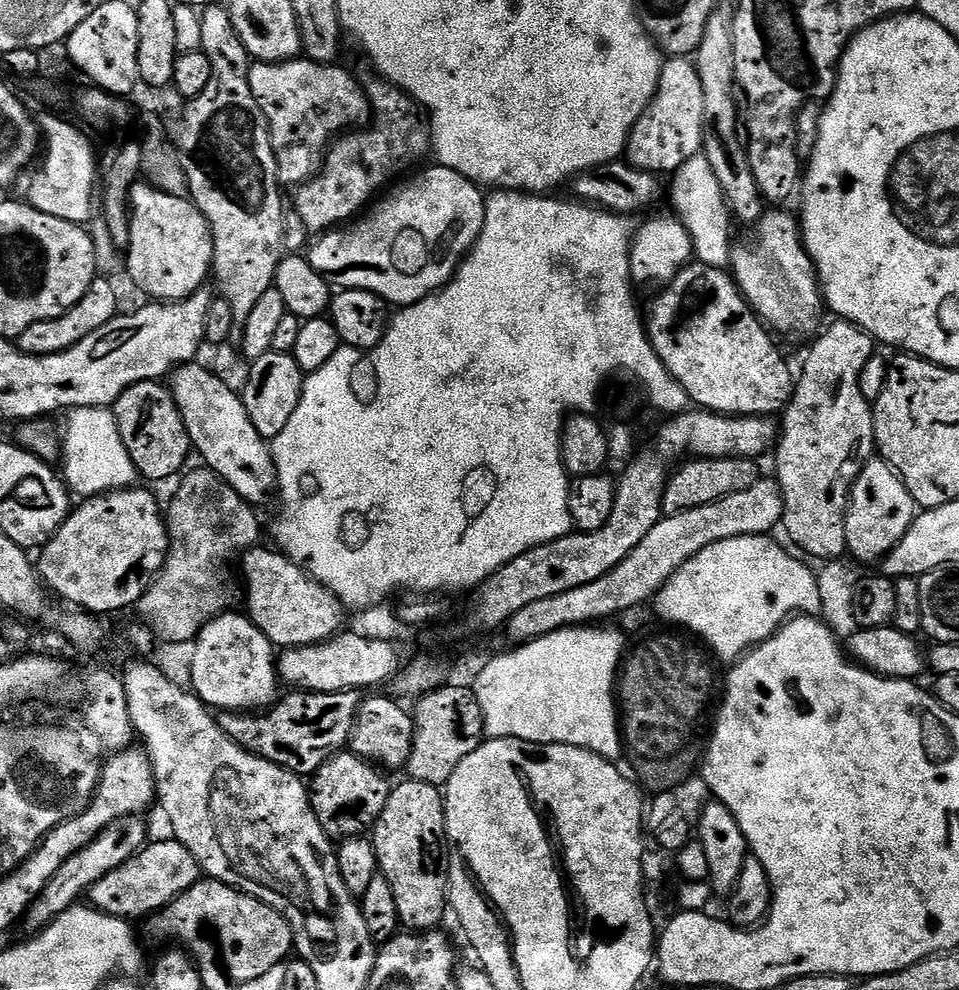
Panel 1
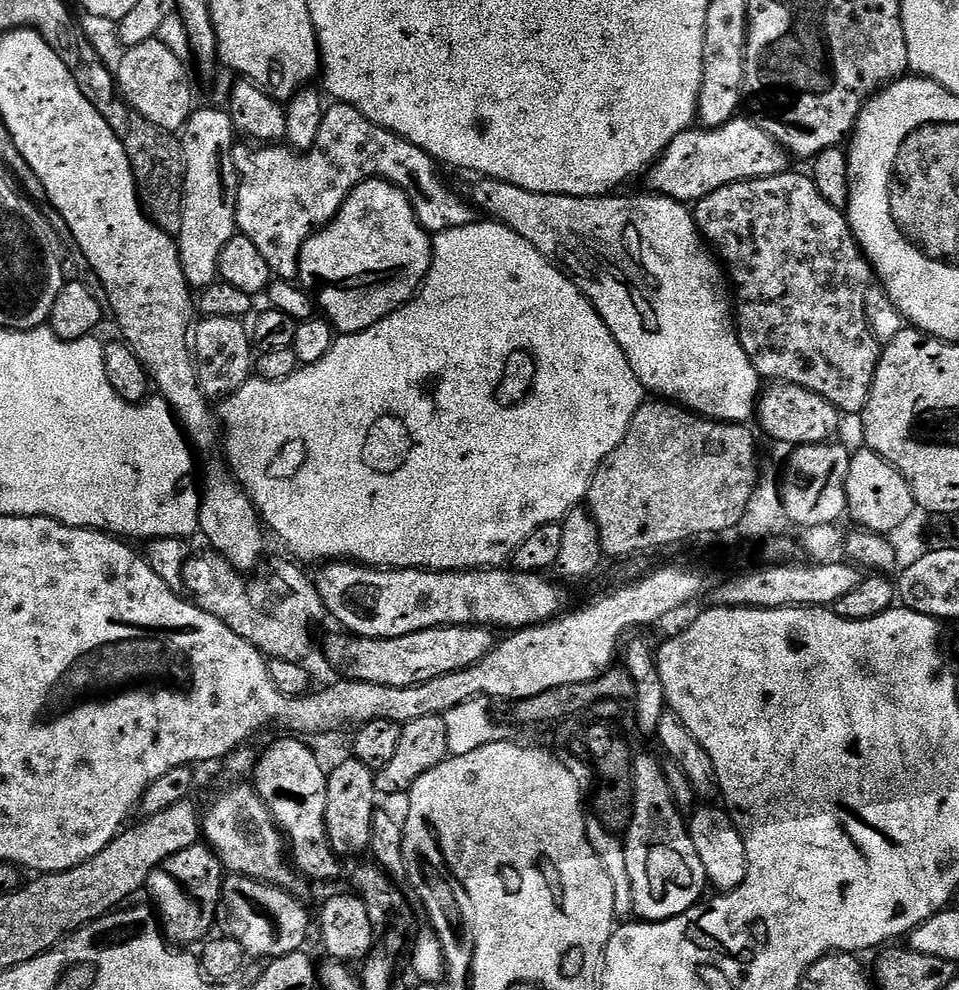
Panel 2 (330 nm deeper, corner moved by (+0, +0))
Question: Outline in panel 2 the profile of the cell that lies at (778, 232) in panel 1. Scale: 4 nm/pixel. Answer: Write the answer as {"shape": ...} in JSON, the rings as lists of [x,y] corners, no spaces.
{"shape":[[[789,170],[770,178],[743,180],[737,184],[722,186],[722,190],[714,190],[714,194],[695,201],[694,215],[697,228],[700,229],[705,241],[718,253],[719,259],[730,277],[730,284],[734,289],[734,315],[740,341],[750,362],[756,368],[757,374],[768,382],[802,386],[822,398],[826,398],[835,408],[839,408],[841,413],[863,413],[872,393],[874,376],[880,365],[882,345],[876,335],[872,333],[871,325],[868,324],[868,293],[874,284],[874,273],[867,256],[864,255],[859,242],[856,241],[856,235],[852,233],[847,215],[822,196],[816,183],[812,181],[811,175],[799,176],[795,170]]]}

